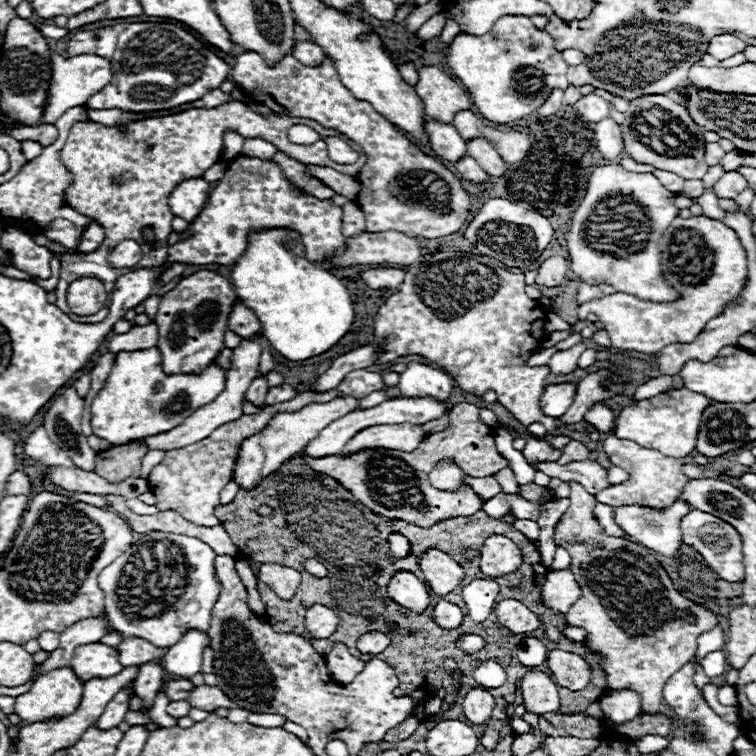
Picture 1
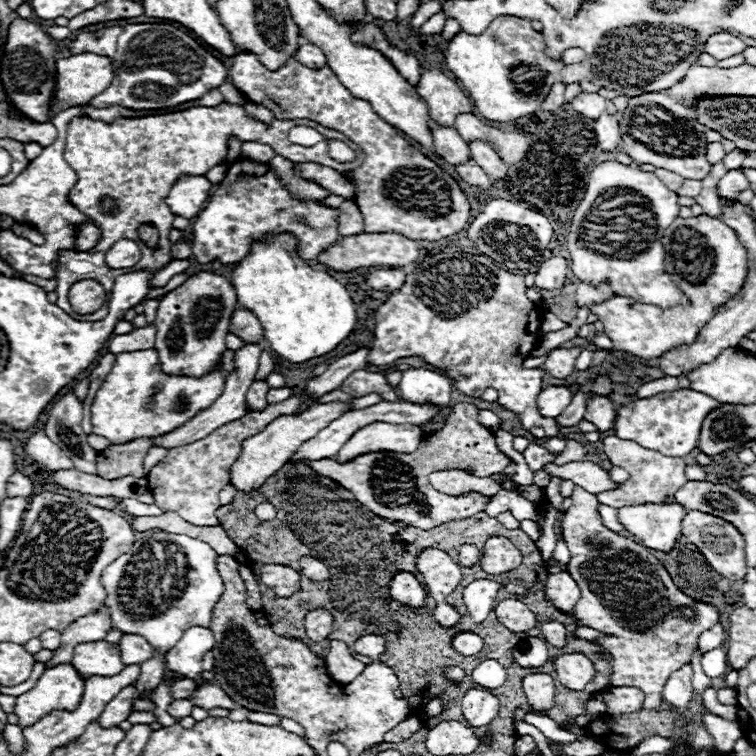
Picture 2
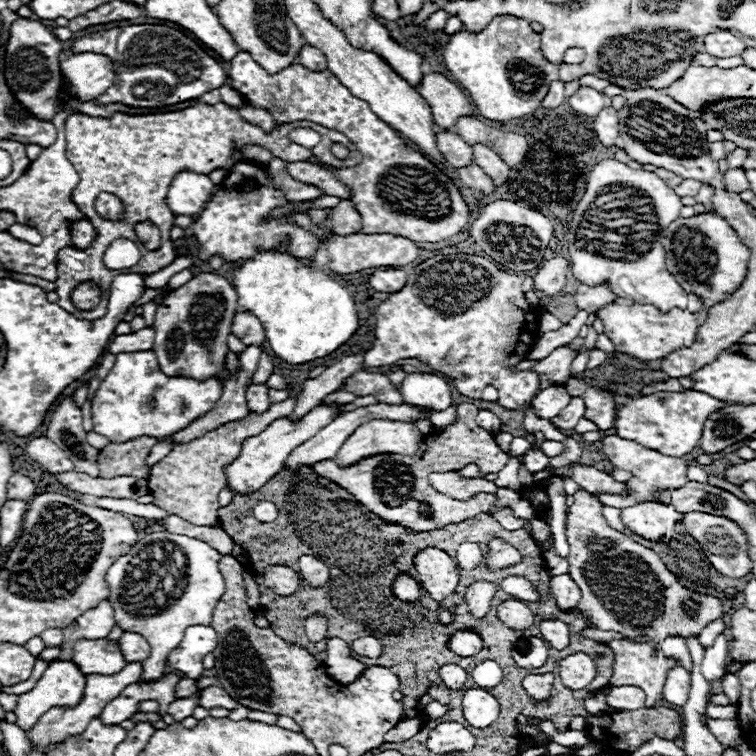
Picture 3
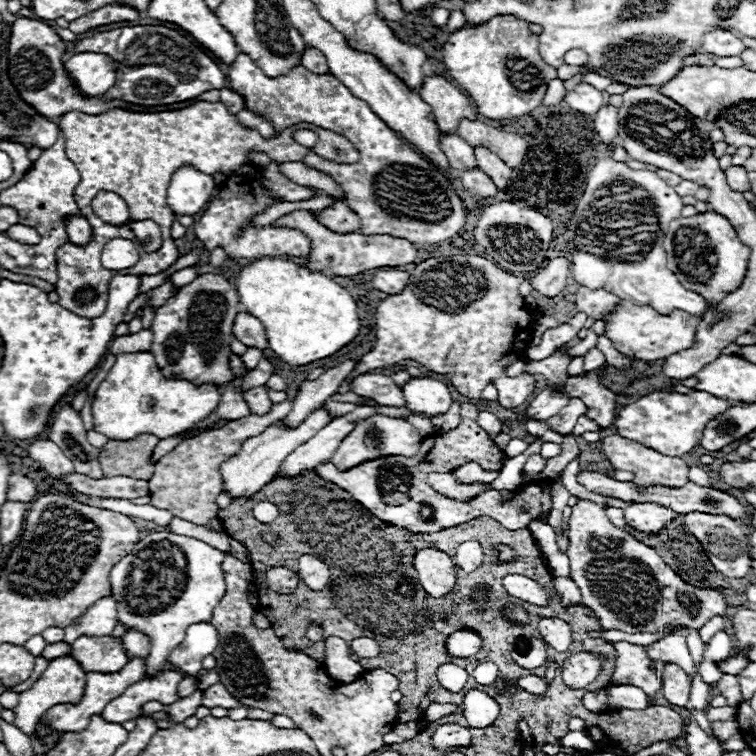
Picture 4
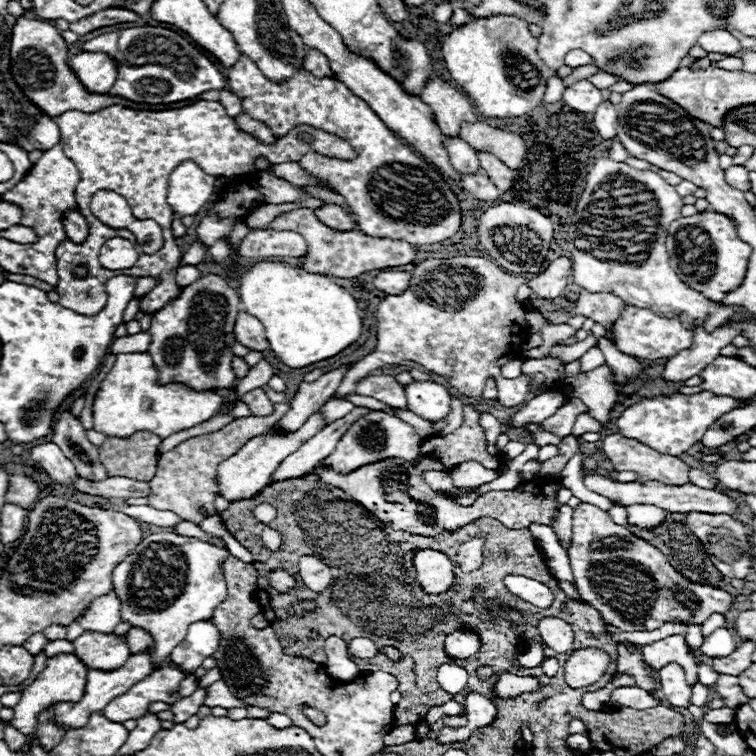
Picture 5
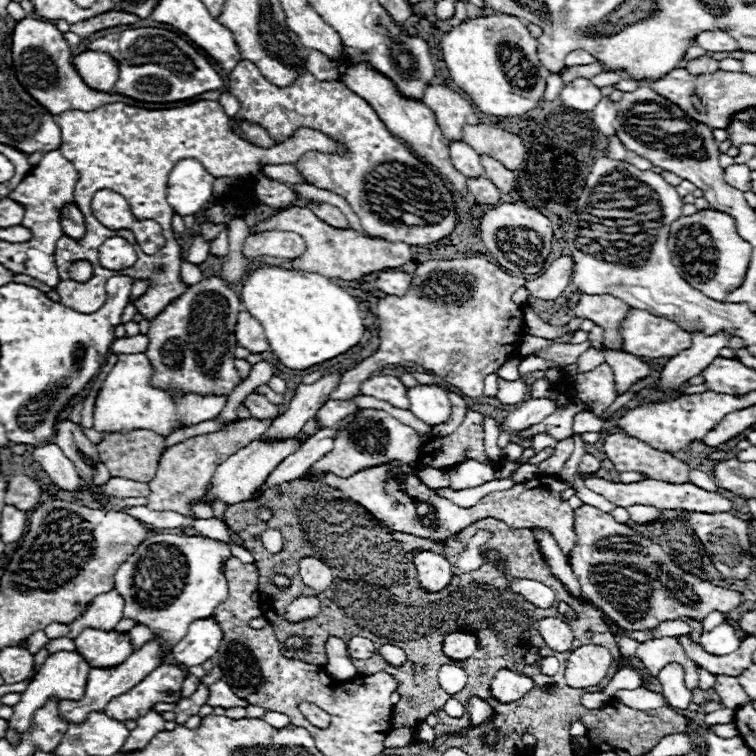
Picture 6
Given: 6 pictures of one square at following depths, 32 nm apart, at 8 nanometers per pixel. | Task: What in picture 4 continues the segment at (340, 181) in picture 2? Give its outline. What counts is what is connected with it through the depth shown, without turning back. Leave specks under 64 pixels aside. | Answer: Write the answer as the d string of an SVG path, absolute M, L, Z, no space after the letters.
M286 162L280 165L280 171L287 176L290 180L294 180L296 184L306 184L306 186L312 186L312 188L318 188L322 190L324 194L330 194L330 196L338 196L338 198L344 198L344 190L324 172L318 172L302 162Z

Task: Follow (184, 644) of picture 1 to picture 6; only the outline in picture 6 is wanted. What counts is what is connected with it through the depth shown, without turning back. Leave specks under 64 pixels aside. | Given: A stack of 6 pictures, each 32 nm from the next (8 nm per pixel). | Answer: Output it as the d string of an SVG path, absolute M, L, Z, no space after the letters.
M196 620L190 624L188 634L174 646L172 660L184 668L200 666L218 652L222 642L222 630L216 620Z

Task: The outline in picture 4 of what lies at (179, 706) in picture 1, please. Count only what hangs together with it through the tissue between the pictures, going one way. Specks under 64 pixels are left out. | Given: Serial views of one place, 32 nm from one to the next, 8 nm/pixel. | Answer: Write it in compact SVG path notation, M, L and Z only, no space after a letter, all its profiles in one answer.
M198 690L198 692L194 692L194 696L186 696L174 704L170 704L166 708L166 712L172 716L174 722L184 722L188 716L195 714L196 708L200 706L200 700L202 700L202 692Z

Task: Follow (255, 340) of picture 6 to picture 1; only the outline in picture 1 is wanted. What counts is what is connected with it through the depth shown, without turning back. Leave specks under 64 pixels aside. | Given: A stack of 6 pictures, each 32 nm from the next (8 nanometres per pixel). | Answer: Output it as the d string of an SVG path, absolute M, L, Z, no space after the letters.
M236 300L232 306L232 312L228 316L228 328L232 332L236 332L240 338L250 338L250 336L262 332L256 314L240 300Z

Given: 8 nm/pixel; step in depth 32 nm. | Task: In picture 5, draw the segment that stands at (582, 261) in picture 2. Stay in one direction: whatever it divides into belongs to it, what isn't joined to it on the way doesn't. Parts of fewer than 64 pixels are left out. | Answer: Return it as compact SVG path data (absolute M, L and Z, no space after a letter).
M662 242L654 244L650 256L642 260L642 264L610 264L610 260L594 260L594 256L586 256L586 252L574 252L570 260L574 282L590 292L612 292L624 302L630 302L640 308L652 308L654 312L658 312L658 316L666 318L680 314L684 322L696 320L696 326L704 324L708 332L722 322L734 318L734 308L714 304L706 300L700 292L694 292L682 280L678 280L676 272L668 264L668 252Z

